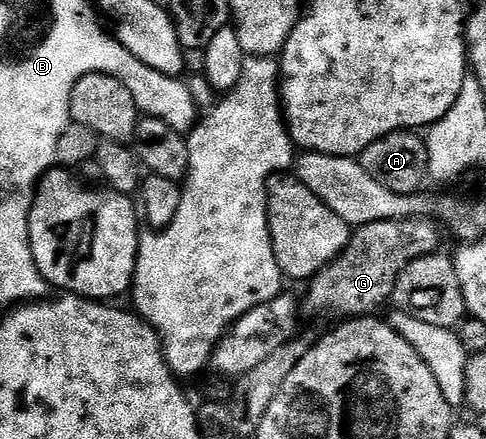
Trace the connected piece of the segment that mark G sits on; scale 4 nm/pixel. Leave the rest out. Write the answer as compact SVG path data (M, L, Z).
M423 216L376 220L357 227L340 256L333 258L319 274L309 279L307 286L310 287L306 290L306 302L304 298L301 303L301 313L311 314L314 318L321 314L335 314L338 320L377 315L378 309L393 299L396 280L404 268L408 268L412 260L420 260L439 249L439 223L429 222L428 219Z

